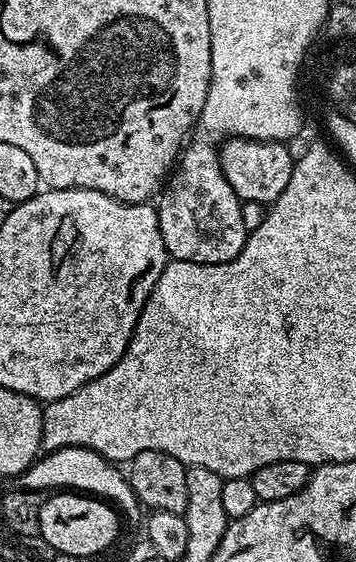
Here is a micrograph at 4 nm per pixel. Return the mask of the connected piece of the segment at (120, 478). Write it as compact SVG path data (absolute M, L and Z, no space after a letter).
M64 447L39 457L27 471L20 474L18 484L22 488L40 491L71 490L94 495L111 502L130 521L141 521L144 516L142 505L130 487L125 473L117 468L119 467L113 461L105 459L91 448Z

